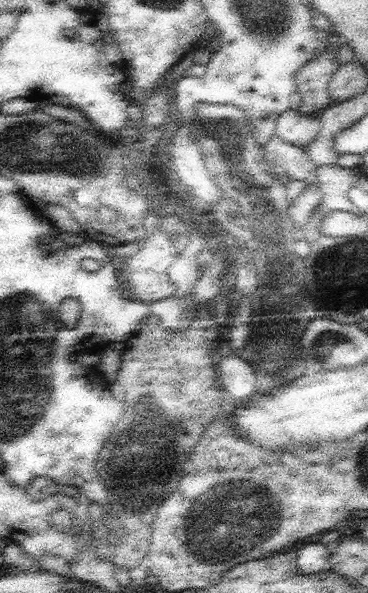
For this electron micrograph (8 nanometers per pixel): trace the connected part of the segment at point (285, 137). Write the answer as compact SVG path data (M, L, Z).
M291 109L285 111L277 121L274 136L285 142L307 148L319 136L321 128L319 113L307 116L302 115L298 109Z

